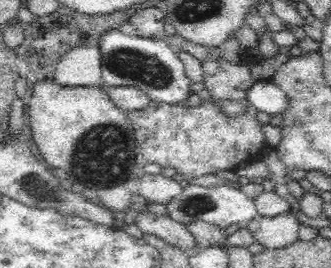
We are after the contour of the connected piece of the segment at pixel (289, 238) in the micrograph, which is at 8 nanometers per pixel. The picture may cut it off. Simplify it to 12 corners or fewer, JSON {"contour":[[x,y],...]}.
{"contour":[[257,213],[244,226],[267,249],[298,240],[299,220],[291,214]]}

